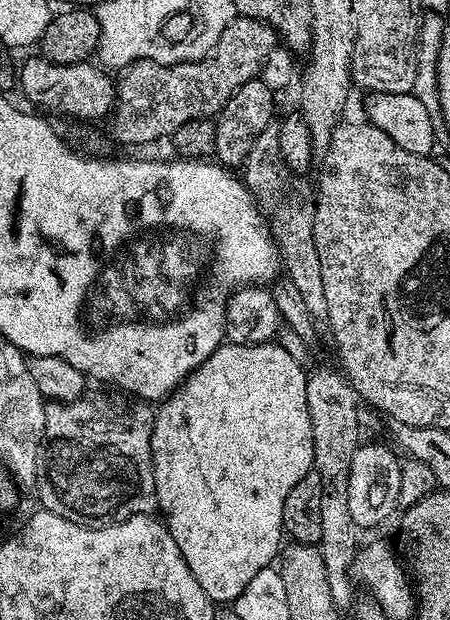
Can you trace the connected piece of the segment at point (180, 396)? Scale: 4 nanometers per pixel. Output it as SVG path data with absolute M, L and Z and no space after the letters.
M226 341L214 350L212 357L208 357L208 361L200 364L172 394L166 396L164 402L157 408L150 438L154 466L154 492L158 498L157 510L166 528L172 533L172 541L180 545L180 553L188 569L192 569L192 577L200 581L200 589L204 589L206 596L215 604L233 604L234 599L240 597L240 593L244 593L244 585L248 585L248 581L252 581L252 577L256 577L260 569L271 566L279 558L280 544L283 542L281 539L284 539L282 530L284 497L288 497L292 485L296 485L296 481L300 481L300 477L304 477L314 465L314 438L312 437L312 421L308 417L306 377L307 372L295 362L292 353L288 353L288 349L284 349L277 341L249 345Z

